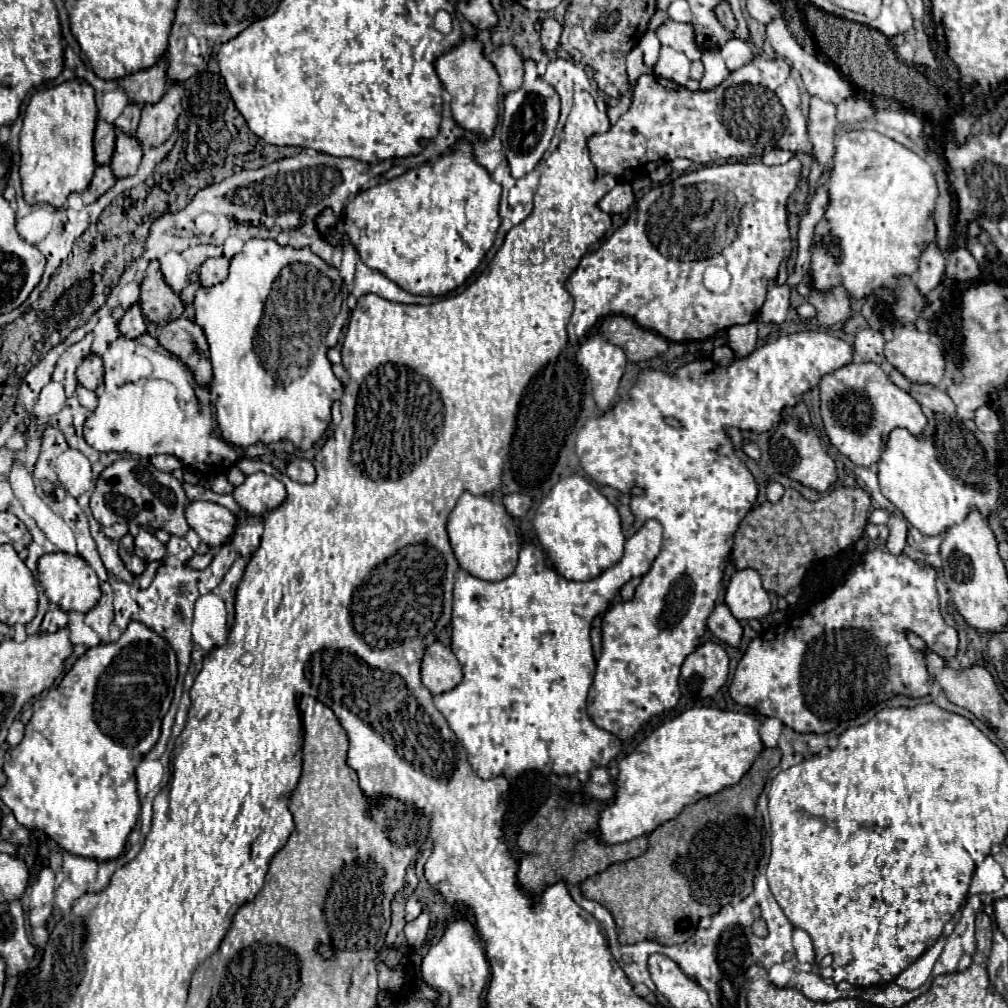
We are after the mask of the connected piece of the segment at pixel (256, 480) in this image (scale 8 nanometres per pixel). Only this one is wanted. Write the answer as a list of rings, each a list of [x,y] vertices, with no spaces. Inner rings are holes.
[[[256,472],[246,476],[246,480],[234,490],[232,496],[246,512],[264,516],[286,500],[286,488],[278,478],[264,472]]]

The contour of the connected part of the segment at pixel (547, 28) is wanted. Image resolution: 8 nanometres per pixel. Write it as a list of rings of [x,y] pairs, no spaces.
[[[548,18],[542,22],[542,30],[540,30],[540,40],[542,40],[542,46],[546,52],[552,52],[558,48],[560,44],[560,32],[562,32],[562,26],[554,20],[554,18]]]

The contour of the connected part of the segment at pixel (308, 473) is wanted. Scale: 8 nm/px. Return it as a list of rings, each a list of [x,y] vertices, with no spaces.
[[[294,458],[286,464],[286,474],[290,480],[294,482],[302,482],[302,484],[312,484],[316,480],[316,472],[310,460],[304,458]]]

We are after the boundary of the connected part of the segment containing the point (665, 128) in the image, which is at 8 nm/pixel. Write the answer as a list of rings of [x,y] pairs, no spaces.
[[[754,56],[752,62],[730,72],[718,88],[706,92],[692,92],[656,74],[640,76],[630,110],[608,132],[588,138],[588,148],[598,178],[612,174],[618,182],[628,184],[648,176],[674,158],[708,164],[726,158],[762,156],[774,148],[794,154],[802,152],[812,158],[808,202],[822,176],[812,154],[812,144],[808,142],[806,118],[800,110],[800,92],[796,80],[790,76],[790,66],[784,60],[766,60],[762,56]]]

